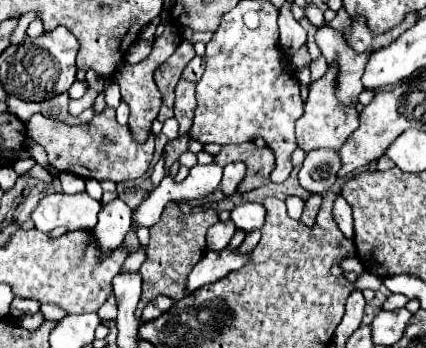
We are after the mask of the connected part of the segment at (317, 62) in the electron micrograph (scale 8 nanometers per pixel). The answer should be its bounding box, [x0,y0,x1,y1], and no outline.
[309,55,327,81]

